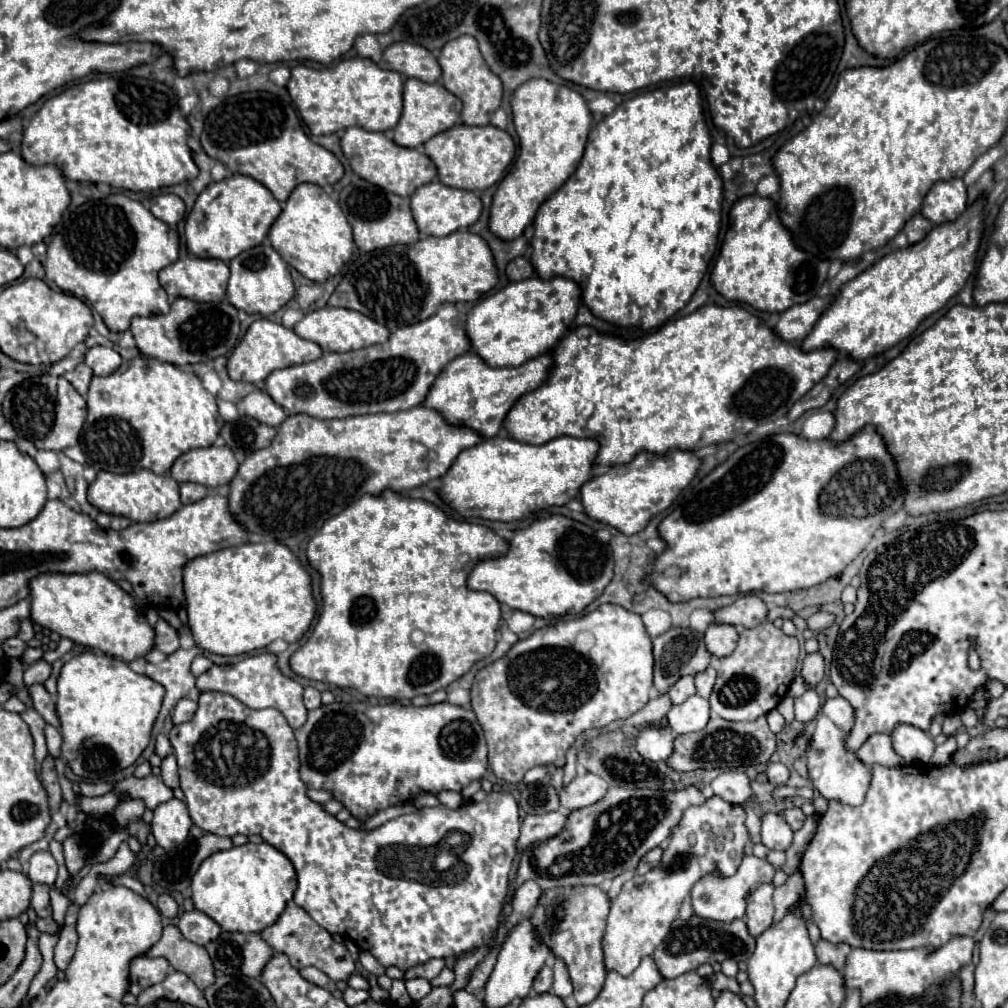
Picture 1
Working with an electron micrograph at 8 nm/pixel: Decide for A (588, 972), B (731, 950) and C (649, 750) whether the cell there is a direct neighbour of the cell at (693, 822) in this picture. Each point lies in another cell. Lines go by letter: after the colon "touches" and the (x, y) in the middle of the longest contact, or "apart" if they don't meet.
A: touches (604, 936)
B: touches (665, 937)
C: apart

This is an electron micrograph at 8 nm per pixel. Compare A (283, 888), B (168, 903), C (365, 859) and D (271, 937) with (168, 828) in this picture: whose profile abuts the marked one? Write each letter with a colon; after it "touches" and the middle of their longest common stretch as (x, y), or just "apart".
A: apart
B: apart
C: touches (188, 812)
D: apart

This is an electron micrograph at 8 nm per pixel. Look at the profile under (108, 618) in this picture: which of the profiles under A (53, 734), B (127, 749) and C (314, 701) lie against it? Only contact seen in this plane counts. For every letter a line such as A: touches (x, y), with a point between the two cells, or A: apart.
A: apart
B: touches (104, 653)
C: apart

